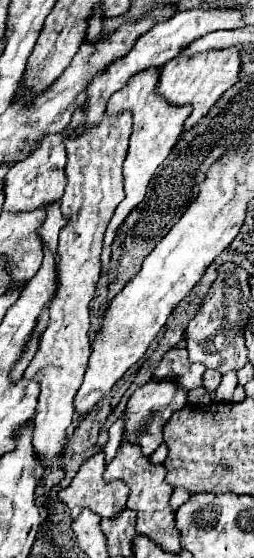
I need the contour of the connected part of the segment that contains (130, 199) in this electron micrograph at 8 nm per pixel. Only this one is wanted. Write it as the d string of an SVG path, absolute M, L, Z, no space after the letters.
M159 68L153 70L145 70L145 74L137 74L137 78L129 80L129 86L117 90L109 104L107 104L107 116L109 118L117 118L123 112L131 112L133 116L133 132L129 138L131 148L127 150L127 158L125 158L125 166L123 166L123 178L125 178L125 198L123 202L117 206L109 226L107 226L107 236L105 236L105 246L103 246L103 260L101 260L101 274L107 274L109 270L109 260L111 260L111 244L117 236L119 226L123 224L123 220L129 216L129 212L141 204L141 200L147 194L147 186L157 170L157 166L169 156L171 148L175 146L179 134L181 134L181 126L185 122L185 118L189 116L189 106L183 108L175 108L169 106L163 98L159 98L155 94L155 84L157 84L157 74Z

